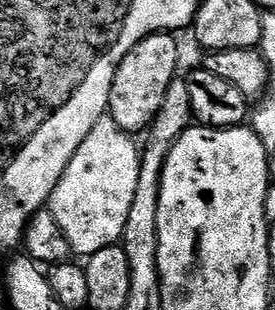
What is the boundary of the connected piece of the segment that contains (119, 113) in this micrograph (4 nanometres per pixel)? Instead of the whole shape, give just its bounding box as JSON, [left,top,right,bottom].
[107,32,181,133]

